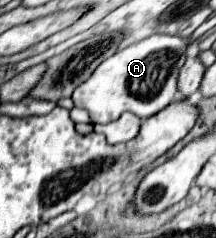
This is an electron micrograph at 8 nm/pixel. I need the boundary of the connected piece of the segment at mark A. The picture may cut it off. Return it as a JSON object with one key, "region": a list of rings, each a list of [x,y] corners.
{"region":[[[154,34],[124,50],[118,50],[104,64],[100,64],[84,84],[74,90],[74,104],[88,110],[94,124],[112,122],[120,118],[122,112],[132,112],[142,120],[154,116],[176,98],[178,72],[186,62],[188,44],[190,38]]]}

